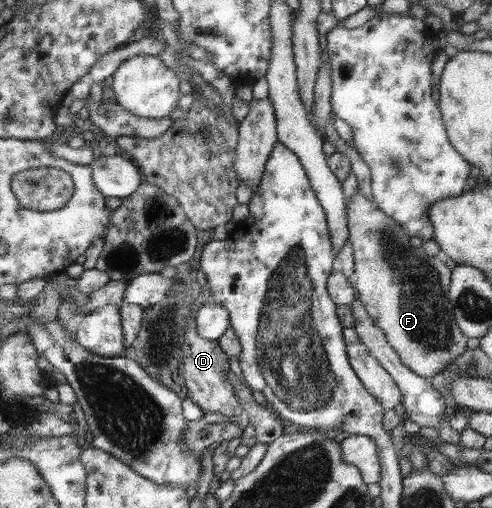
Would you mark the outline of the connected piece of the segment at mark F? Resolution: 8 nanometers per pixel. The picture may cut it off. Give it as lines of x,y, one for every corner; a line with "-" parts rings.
358,190
348,201
345,201
347,211
348,239
352,246
354,257
354,272
351,284
366,309
366,314
373,319
374,325
380,328
386,342
395,350
401,363
414,374
427,380
432,379
438,372
462,355
466,348
466,336
456,328
452,305
446,302
448,292
448,276
450,270
438,262
438,266
430,264
421,247
406,246
408,233
387,214
382,213
373,204
368,203

